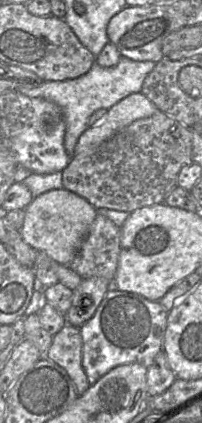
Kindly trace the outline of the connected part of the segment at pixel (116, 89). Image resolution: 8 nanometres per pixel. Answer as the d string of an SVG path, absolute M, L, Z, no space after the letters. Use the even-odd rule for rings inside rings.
M126 57L120 58L113 67L101 67L96 62L84 75L64 81L42 81L35 87L18 85L18 92L31 98L43 98L55 103L62 111L65 119L64 146L68 156L74 157L74 149L81 134L88 129L90 116L98 109L109 110L113 105L133 93L139 93L148 74L154 69L155 62L134 61Z

